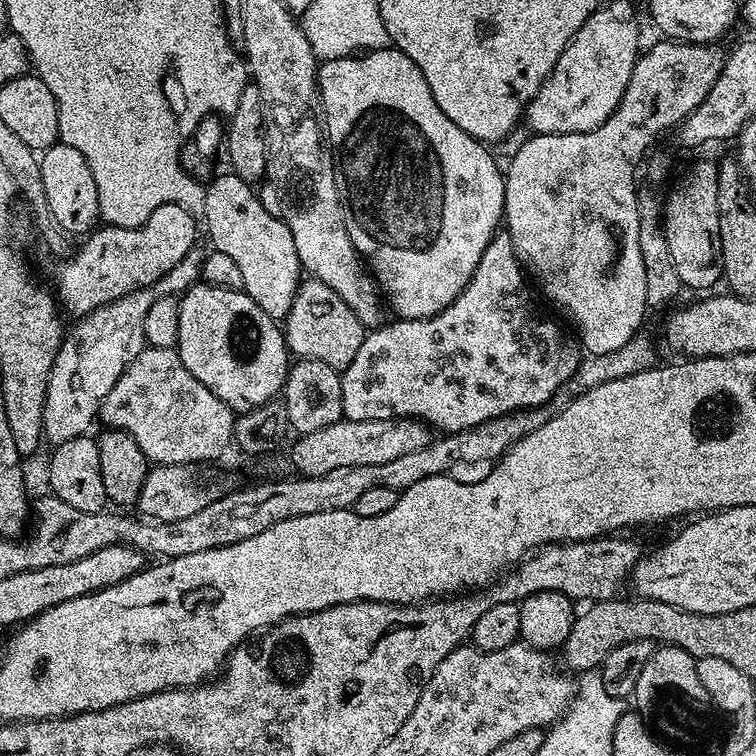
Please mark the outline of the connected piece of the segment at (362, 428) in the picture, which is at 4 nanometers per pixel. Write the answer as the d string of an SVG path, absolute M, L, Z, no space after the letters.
M400 417L399 419L346 420L341 418L330 426L303 433L290 450L290 462L299 475L317 476L337 469L338 466L376 466L390 462L411 451L420 450L432 439L429 427L419 419Z

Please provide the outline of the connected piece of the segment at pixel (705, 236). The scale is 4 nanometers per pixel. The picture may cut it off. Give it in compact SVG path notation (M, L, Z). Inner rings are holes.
M700 160L676 185L672 188L672 193L668 196L668 201L665 199L662 204L662 219L664 222L664 233L666 234L666 243L670 245L670 258L674 258L674 270L678 270L678 278L681 285L685 289L688 288L708 288L704 290L712 290L716 283L721 283L724 267L720 261L720 211L718 210L718 174L719 167L715 163L711 164L708 160Z

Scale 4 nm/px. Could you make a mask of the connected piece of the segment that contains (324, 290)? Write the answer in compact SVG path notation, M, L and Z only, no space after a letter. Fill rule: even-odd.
M308 278L300 285L294 302L290 306L290 314L282 321L284 343L293 357L302 360L326 362L326 366L343 370L354 362L354 354L358 354L358 346L362 346L366 329L364 323L342 302L342 298L326 282Z

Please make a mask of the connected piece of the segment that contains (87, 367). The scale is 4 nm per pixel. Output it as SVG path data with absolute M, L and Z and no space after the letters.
M203 251L188 252L177 265L174 265L169 272L158 278L152 285L136 289L109 304L98 306L94 311L79 317L73 328L71 325L67 329L64 341L61 342L58 354L54 358L54 366L50 370L50 382L46 386L46 406L42 414L45 441L52 440L53 445L58 445L62 442L70 442L70 438L78 438L89 431L88 427L91 426L92 419L94 421L97 419L100 404L106 398L106 394L110 394L110 390L114 390L114 382L118 382L118 378L122 378L122 374L130 366L130 362L134 362L134 358L138 358L138 354L144 352L146 314L150 314L150 306L154 306L154 302L158 298L179 297L197 283L200 280L200 268L204 264L204 257Z

